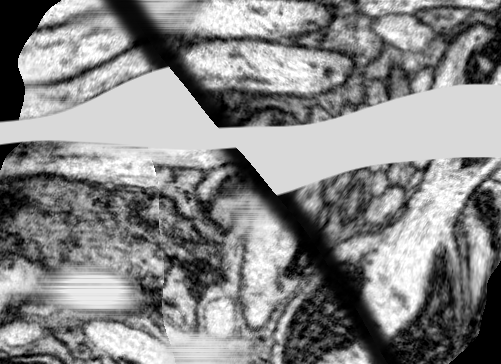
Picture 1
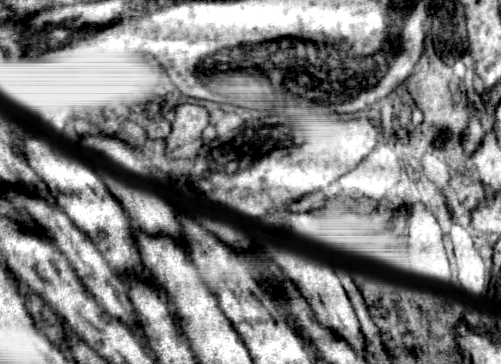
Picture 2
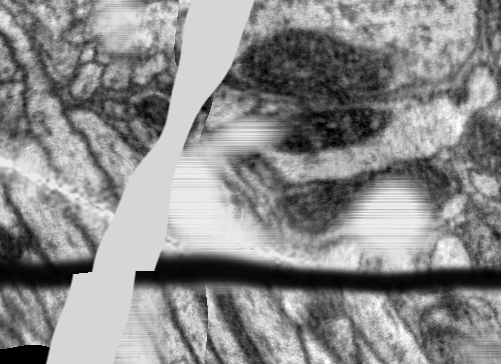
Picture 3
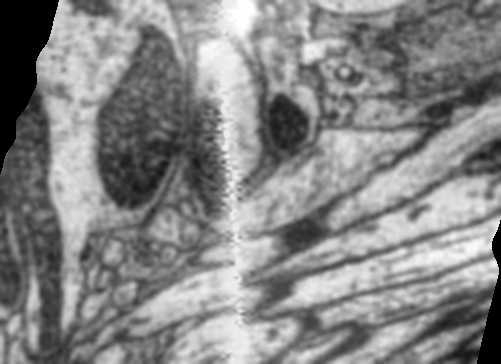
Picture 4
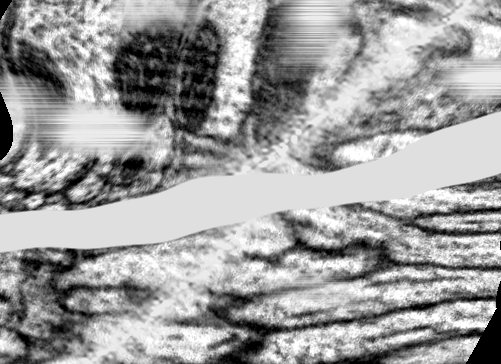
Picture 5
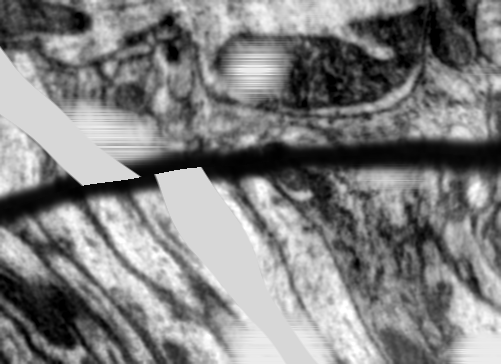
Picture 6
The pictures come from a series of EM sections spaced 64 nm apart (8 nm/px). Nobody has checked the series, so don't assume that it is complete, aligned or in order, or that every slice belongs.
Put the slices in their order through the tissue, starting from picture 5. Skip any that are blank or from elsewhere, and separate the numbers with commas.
5, 3, 4, 2, 1, 6

